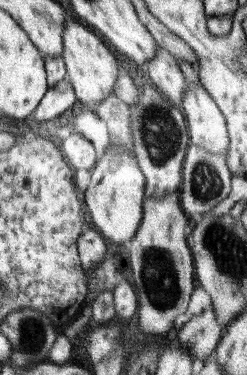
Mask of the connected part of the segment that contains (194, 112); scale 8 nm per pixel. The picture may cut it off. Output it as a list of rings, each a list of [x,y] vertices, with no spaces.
[[[188,86],[180,108],[188,124],[190,144],[202,146],[213,154],[226,155],[229,146],[227,121],[204,86]]]

